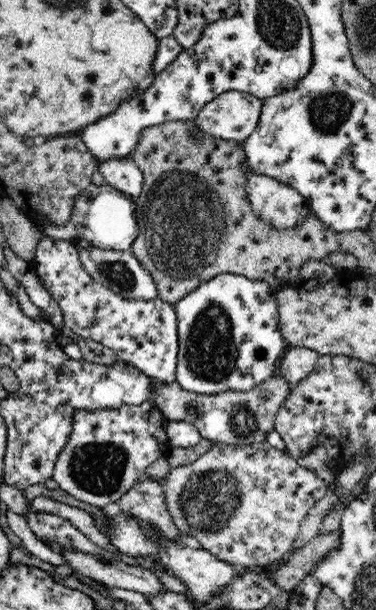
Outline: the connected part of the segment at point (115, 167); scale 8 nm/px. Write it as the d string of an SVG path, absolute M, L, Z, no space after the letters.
M131 157L98 161L105 183L127 196L139 196L144 189L142 171Z

